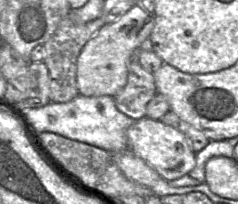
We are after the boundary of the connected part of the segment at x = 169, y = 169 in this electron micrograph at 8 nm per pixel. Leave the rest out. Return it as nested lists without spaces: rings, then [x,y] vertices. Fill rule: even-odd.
[[[147,116],[135,120],[127,129],[127,138],[128,148],[167,181],[187,175],[195,167],[196,153],[191,148],[186,136],[161,120],[154,120]]]

